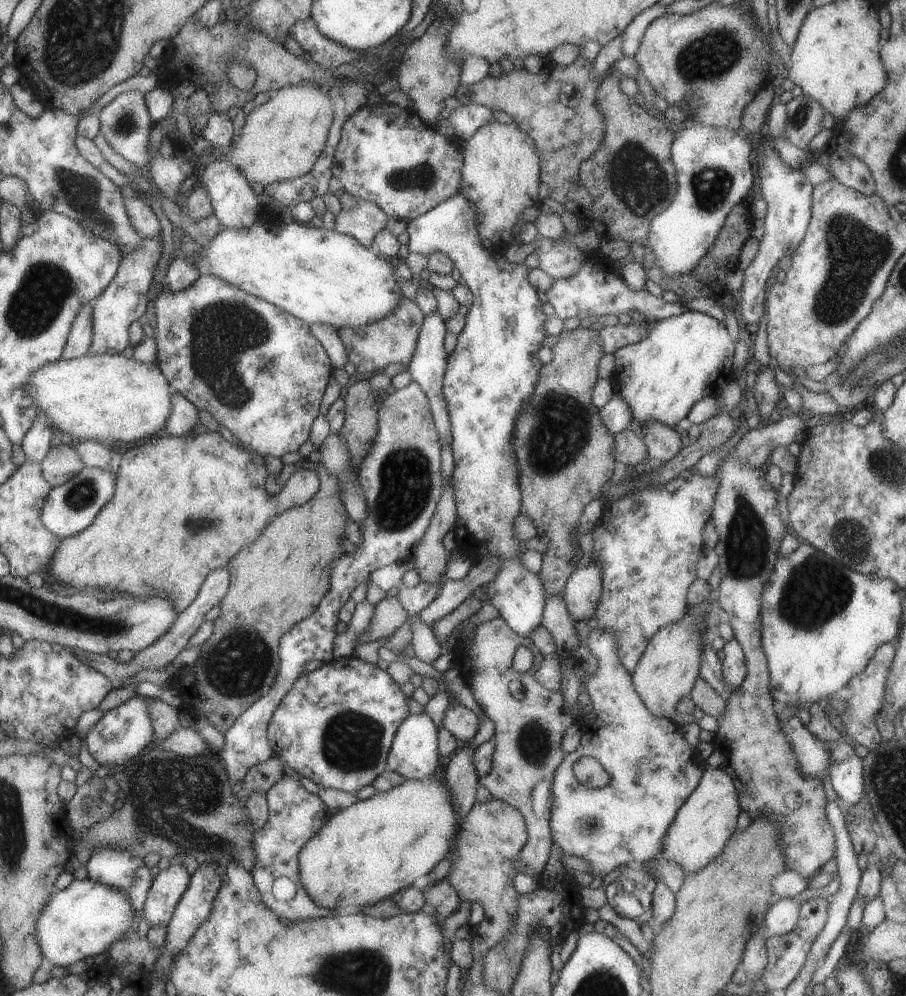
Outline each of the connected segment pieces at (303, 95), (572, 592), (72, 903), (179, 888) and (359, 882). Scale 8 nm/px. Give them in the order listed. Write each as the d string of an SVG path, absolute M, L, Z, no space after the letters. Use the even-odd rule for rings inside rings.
M285 85L272 94L270 99L256 107L248 116L242 132L228 148L220 151L230 164L233 164L247 178L250 184L258 182L267 187L273 182L292 180L312 170L320 153L329 140L329 130L333 125L335 114L332 101L322 86Z
M594 559L582 568L577 568L568 579L563 594L573 622L592 619L596 614L603 591L603 572L600 561Z
M88 876L82 880L74 879L66 889L59 890L47 901L36 923L37 939L46 960L54 966L67 967L82 959L91 961L94 956L108 952L114 942L124 940L124 933L134 925L133 923L137 924L137 918L129 898L119 890L96 882Z
M176 857L167 870L161 871L153 879L143 910L151 926L169 924L178 901L188 888L190 877Z
M430 775L425 779L407 779L404 784L397 786L389 791L382 791L375 794L372 798L356 801L353 805L345 809L331 813L322 828L301 848L299 852L299 873L300 882L315 903L322 908L329 909L336 913L342 912L345 906L358 906L361 910L375 905L385 898L391 897L394 893L412 887L412 882L420 876L426 876L440 862L452 848L452 840L456 838L458 832L457 818L454 807L452 806L451 794L447 785L439 779Z

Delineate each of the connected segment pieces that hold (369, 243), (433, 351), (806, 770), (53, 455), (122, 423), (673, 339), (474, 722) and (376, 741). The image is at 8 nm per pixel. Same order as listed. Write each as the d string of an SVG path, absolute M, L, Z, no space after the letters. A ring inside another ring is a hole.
M350 193L342 194L340 212L335 216L334 231L359 240L366 248L373 249L374 237L386 228L390 218L376 204L371 203Z
M438 311L425 316L418 335L415 353L409 362L408 371L412 375L412 380L416 381L424 389L428 397L433 421L441 438L441 444L451 445L453 443L453 432L451 429L449 406L443 393L443 378L447 367L447 356L449 355L444 351L444 336L446 332L446 325L444 325Z
M792 716L785 722L783 730L788 735L789 743L792 743L793 751L800 763L802 772L809 777L816 777L823 781L829 780L829 746L827 742L818 740L812 736L807 727L798 719Z
M60 443L52 447L41 462L41 469L46 481L53 487L64 484L85 467L84 461L75 451L74 446Z
M88 354L77 359L68 360L60 358L60 360L47 364L33 373L31 376L31 382L29 383L29 395L32 395L33 403L37 404L38 412L44 411L45 415L48 416L49 423L54 426L56 432L66 432L66 434L69 434L72 438L74 438L74 440L77 441L86 441L93 438L94 440L102 440L104 444L110 446L115 445L117 442L136 442L136 440L146 441L150 438L155 438L156 436L164 433L169 414L171 413L171 386L168 384L168 380L166 380L164 373L158 366L158 363L138 362L134 357L127 358L122 354Z
M688 311L677 317L657 320L654 322L653 329L646 338L643 338L640 342L618 349L615 352L615 369L613 370L611 379L619 396L623 397L623 399L628 403L628 406L631 408L633 414L633 430L638 432L638 428L644 427L645 425L653 422L662 423L667 427L674 428L674 426L678 425L680 420L684 420L684 418L688 416L690 409L698 401L701 401L706 397L716 397L718 391L722 389L724 385L735 379L734 376L736 373L732 367L735 343L735 340L731 337L731 334L724 323L719 322L716 318L704 313L698 311Z
M451 701L443 719L443 725L458 741L470 743L477 735L479 716L460 703Z
M354 654L346 658L333 658L330 662L323 663L320 668L311 673L303 672L292 685L292 688L286 693L286 696L280 701L280 704L272 708L268 727L269 743L273 748L273 752L278 753L280 758L288 763L288 766L302 774L302 776L313 780L316 784L326 788L357 793L361 788L372 785L382 773L388 770L387 758L396 732L398 732L402 722L411 715L408 700L409 697L402 692L402 688L390 676L390 673L380 669L378 665L364 662Z

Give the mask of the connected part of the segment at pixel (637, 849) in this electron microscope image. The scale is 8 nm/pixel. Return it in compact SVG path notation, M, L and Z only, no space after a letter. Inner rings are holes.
M594 629L588 635L589 647L597 656L599 667L595 673L586 675L584 681L597 718L594 726L590 726L590 730L581 736L578 748L567 753L555 770L550 817L553 842L564 853L585 860L589 864L589 872L594 877L601 875L602 878L634 860L645 863L658 856L668 827L697 784L700 784L704 772L696 750L684 739L682 726L674 720L654 716L636 692L632 675L622 664L617 650L618 642L612 633L608 629ZM582 757L596 758L610 775L610 783L595 789L580 784L574 774L573 763Z

